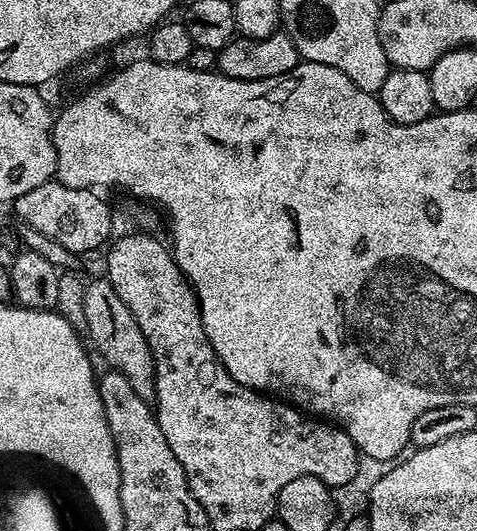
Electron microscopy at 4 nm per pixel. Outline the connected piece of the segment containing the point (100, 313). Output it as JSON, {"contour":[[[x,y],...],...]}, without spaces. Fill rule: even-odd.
{"contour":[[[99,277],[90,279],[84,293],[84,317],[86,318],[85,334],[90,334],[89,342],[93,350],[104,357],[107,368],[124,373],[128,382],[140,397],[150,401],[154,398],[154,362],[152,349],[148,349],[148,341],[144,341],[144,333],[140,333],[140,325],[136,325],[136,317],[132,317],[132,309],[120,301],[120,293],[112,289],[109,279]]]}

